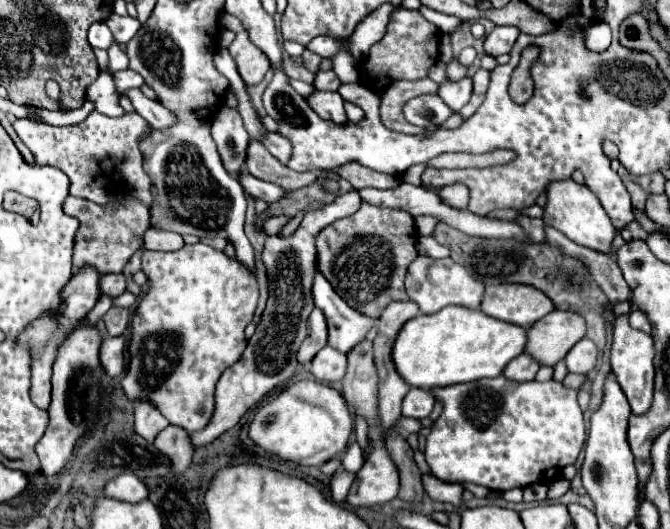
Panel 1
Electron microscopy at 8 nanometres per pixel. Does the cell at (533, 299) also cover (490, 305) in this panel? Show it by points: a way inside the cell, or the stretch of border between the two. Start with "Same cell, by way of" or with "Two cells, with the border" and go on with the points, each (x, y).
Same cell, by way of (512, 303)

